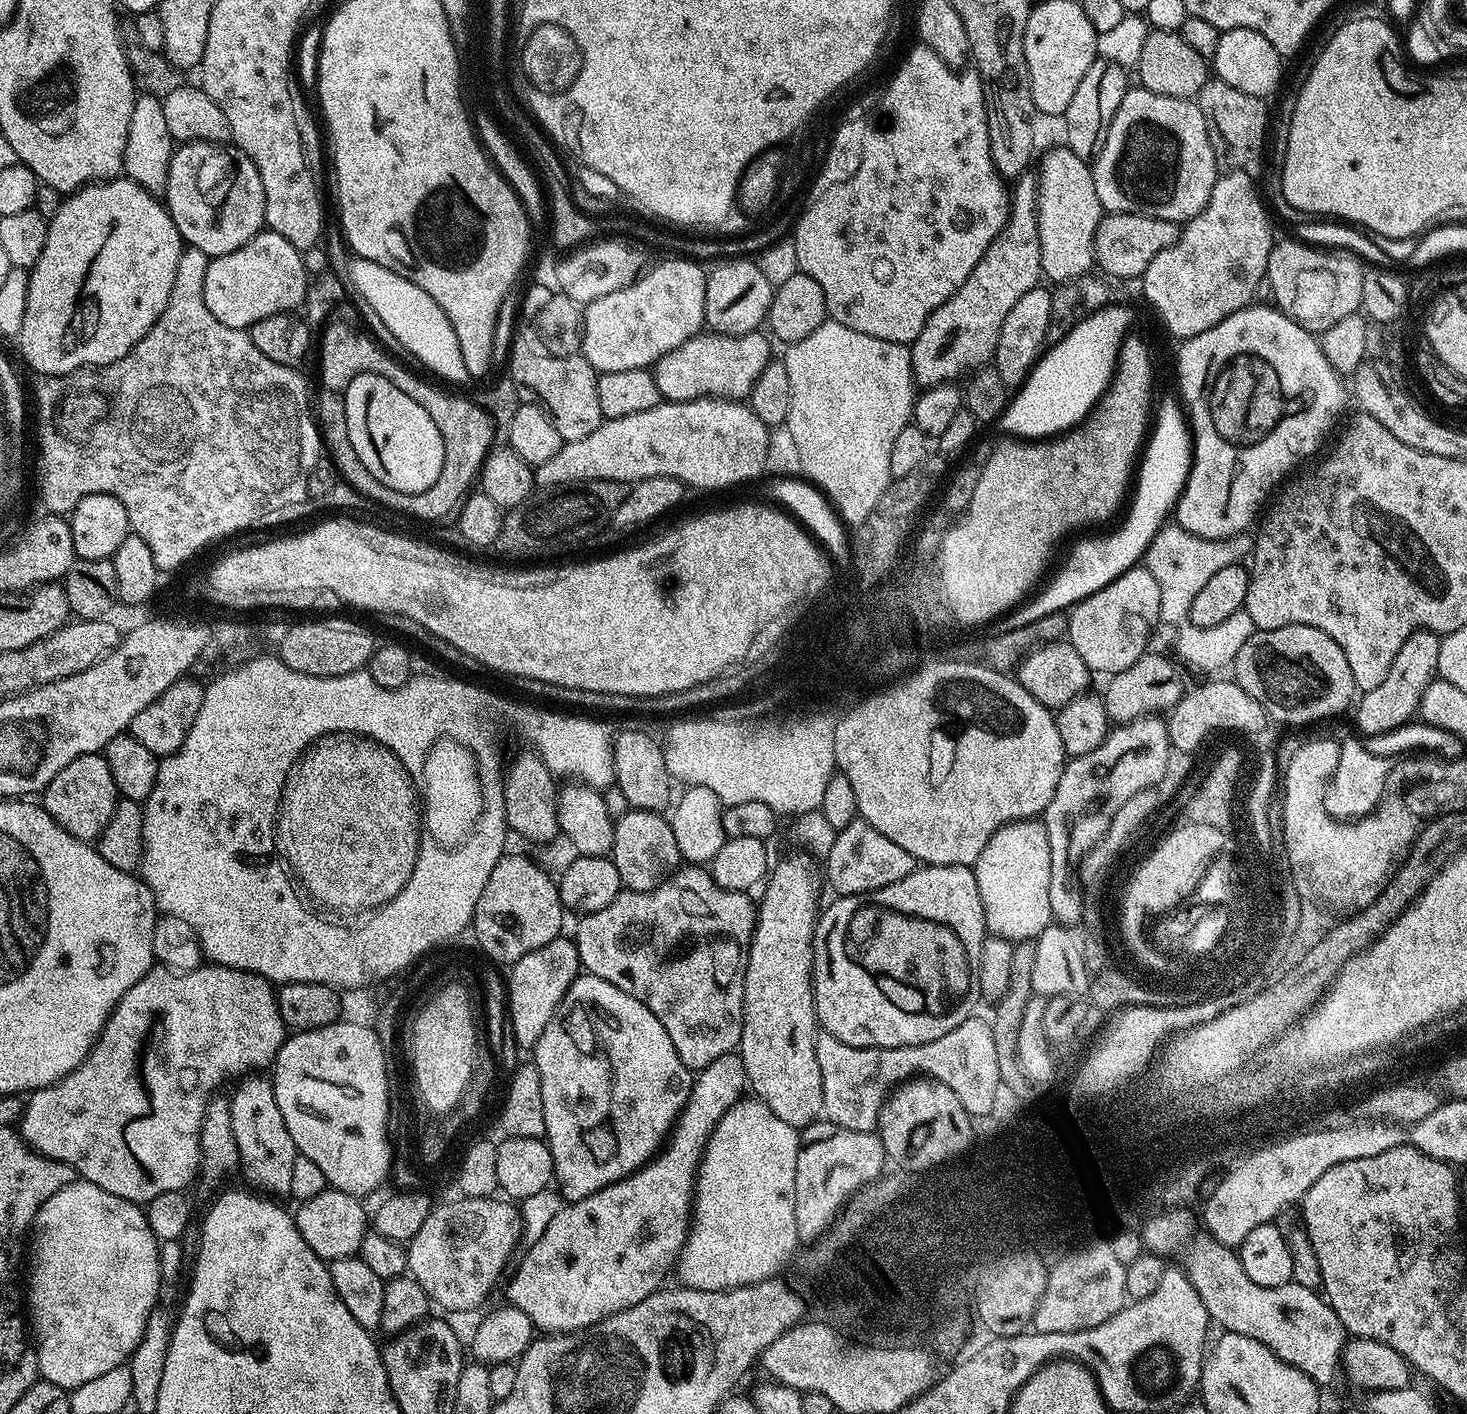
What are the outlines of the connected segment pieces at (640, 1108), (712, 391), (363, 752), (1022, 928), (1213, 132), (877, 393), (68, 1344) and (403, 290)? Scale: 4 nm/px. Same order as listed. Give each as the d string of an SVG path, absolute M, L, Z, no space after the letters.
M581 974L576 977L570 990L566 990L558 1010L550 1018L550 1022L546 1022L546 1030L542 1030L538 1038L534 1055L536 1069L542 1078L542 1110L546 1114L544 1136L554 1162L554 1184L561 1197L568 1202L586 1198L634 1174L642 1165L648 1163L664 1147L672 1129L677 1127L692 1093L693 1069L687 1068L682 1058L678 1058L678 1050L674 1050L674 1042L670 1042L670 1034L666 1034L666 1026L662 1026L662 1022L658 1022L658 1018L654 1018L654 1014L650 1014L648 1007L638 1002L638 998L630 998L626 990L618 990L618 986L610 986L610 982L597 976Z
M711 330L701 331L699 336L674 346L670 354L654 365L656 385L661 397L668 402L686 402L701 398L747 401L754 386L773 359L769 337L763 331L727 336Z
M352 732L320 737L288 773L276 818L276 847L298 884L300 879L299 887L318 903L340 912L368 914L389 904L408 881L408 868L414 868L412 855L419 854L410 782L394 753L384 752L368 740L352 740Z
M1039 819L1015 820L1012 824L999 828L976 860L974 871L978 894L984 907L984 923L991 935L1011 942L1032 942L1042 929L1053 923L1049 899L1050 843L1046 836L1046 826Z
M1210 78L1206 82L1206 86L1202 86L1202 90L1194 97L1194 103L1202 110L1202 118L1206 118L1206 126L1208 127L1208 137L1212 143L1212 149L1216 155L1217 165L1223 166L1228 170L1240 170L1248 164L1260 152L1260 147L1265 147L1266 133L1270 128L1270 112L1263 99L1254 94L1242 94L1242 90L1234 90L1234 86L1226 86L1226 82Z
M828 318L822 326L818 326L818 330L814 330L814 334L806 334L806 338L787 345L783 351L782 363L786 366L786 375L790 377L790 414L786 428L792 432L799 444L804 467L815 476L812 484L827 496L845 525L863 526L893 481L890 474L890 450L894 446L894 438L898 438L899 432L911 421L912 408L916 404L918 385L912 377L912 353L909 345L886 342L886 338L870 338L870 334L858 334L858 330L850 330L850 326L842 326L842 322Z
M78 1178L70 1186L62 1186L38 1210L26 1244L26 1316L34 1337L40 1376L47 1383L73 1390L109 1370L127 1365L159 1301L156 1299L162 1285L160 1246L161 1241L151 1230L141 1205L118 1198L118 1194L110 1194L110 1190L102 1190L102 1186L94 1186L88 1180Z
M359 258L353 261L353 264L351 261L347 265L346 273L352 279L357 294L365 305L382 318L382 322L397 339L399 347L408 351L418 363L425 364L434 375L452 384L469 383L466 362L462 362L462 349L458 346L458 334L454 334L454 326L450 326L450 318L446 318L442 306L438 306L438 302L434 302L426 290L402 278L402 274L386 266L378 266L378 262Z

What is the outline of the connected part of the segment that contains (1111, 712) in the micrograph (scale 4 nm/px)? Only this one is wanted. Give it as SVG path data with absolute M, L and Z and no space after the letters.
M1151 652L1140 656L1134 666L1126 666L1126 670L1115 673L1102 691L1106 714L1113 725L1167 713L1184 695L1186 683L1180 677L1179 670L1166 657Z

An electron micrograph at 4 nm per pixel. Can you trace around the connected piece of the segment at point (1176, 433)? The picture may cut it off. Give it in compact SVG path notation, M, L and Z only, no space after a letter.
M1176 398L1164 400L1161 404L1159 401L1154 412L1154 423L1151 425L1150 435L1147 437L1146 447L1134 476L1134 491L1127 505L1128 513L1127 508L1123 513L1124 521L1105 536L1092 536L1089 540L1078 541L1073 546L1068 561L1053 574L1052 581L1048 585L1045 583L1031 599L1003 617L1003 631L1012 631L1046 619L1048 615L1063 613L1090 594L1102 590L1102 586L1117 580L1126 570L1137 567L1145 559L1145 552L1152 544L1153 538L1173 515L1176 501L1180 499L1191 468L1192 434L1185 409Z

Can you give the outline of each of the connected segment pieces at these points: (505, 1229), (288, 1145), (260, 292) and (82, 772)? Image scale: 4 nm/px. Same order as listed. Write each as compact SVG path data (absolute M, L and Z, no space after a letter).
M469 1196L456 1198L453 1204L433 1207L432 1212L422 1222L418 1234L407 1241L408 1272L412 1279L426 1290L433 1305L441 1304L448 1312L468 1312L476 1308L492 1292L492 1287L500 1280L508 1259L512 1256L520 1239L520 1209L511 1199L492 1196Z
M249 1074L236 1086L236 1093L230 1096L230 1118L234 1142L240 1155L239 1171L242 1174L244 1172L245 1178L249 1180L247 1183L255 1191L273 1198L287 1197L298 1153L294 1138L290 1138L290 1130L286 1130L282 1110L278 1110L278 1098L274 1094L272 1081L264 1074Z
M261 230L238 250L209 259L204 297L210 314L214 314L222 326L248 330L254 322L270 314L299 309L305 301L309 283L301 249L290 246L282 234Z
M95 752L74 758L70 766L62 766L62 770L54 774L42 793L42 806L50 818L62 826L62 830L79 840L95 842L102 834L106 822L110 822L110 814L114 814L117 799L114 774L108 765L107 755Z

